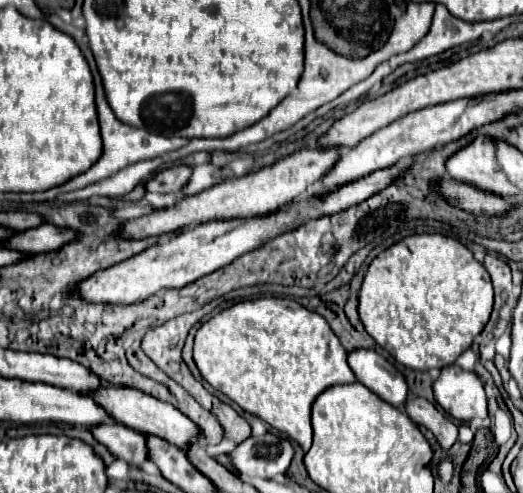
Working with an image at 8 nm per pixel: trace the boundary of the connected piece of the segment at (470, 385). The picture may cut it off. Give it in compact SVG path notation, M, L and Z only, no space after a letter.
M448 365L432 385L436 403L454 419L470 421L474 417L488 417L486 395L476 373Z

